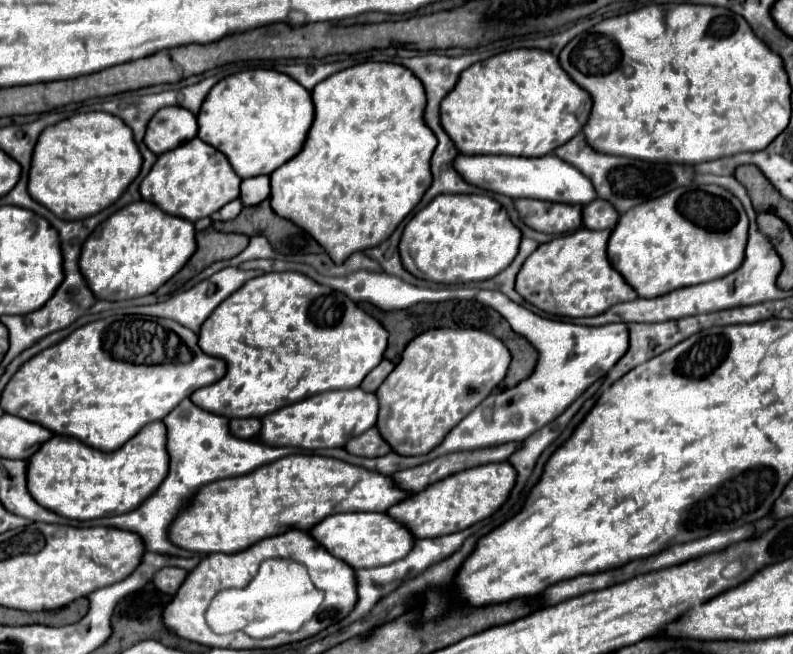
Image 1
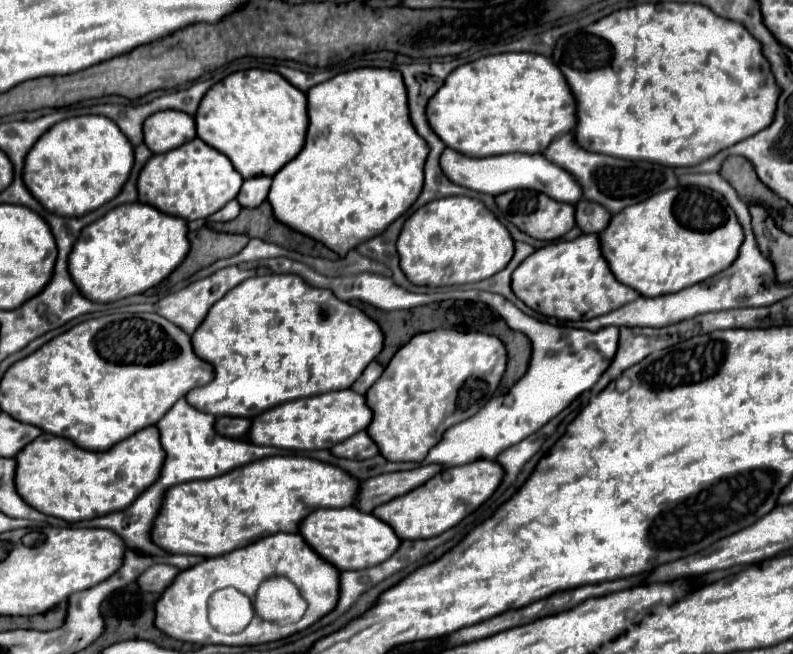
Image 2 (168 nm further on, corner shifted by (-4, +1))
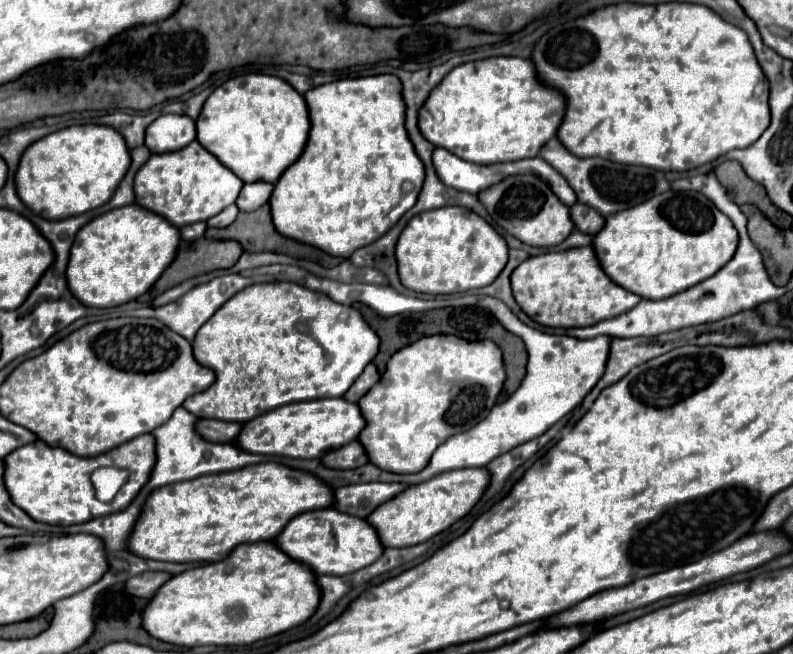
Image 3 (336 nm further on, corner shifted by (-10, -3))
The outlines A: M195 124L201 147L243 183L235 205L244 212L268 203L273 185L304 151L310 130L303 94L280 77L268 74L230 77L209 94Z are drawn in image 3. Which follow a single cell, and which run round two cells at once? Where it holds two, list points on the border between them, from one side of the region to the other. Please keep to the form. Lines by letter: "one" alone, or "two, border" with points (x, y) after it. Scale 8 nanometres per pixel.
A: two, border (243, 183), (269, 182), (273, 184)

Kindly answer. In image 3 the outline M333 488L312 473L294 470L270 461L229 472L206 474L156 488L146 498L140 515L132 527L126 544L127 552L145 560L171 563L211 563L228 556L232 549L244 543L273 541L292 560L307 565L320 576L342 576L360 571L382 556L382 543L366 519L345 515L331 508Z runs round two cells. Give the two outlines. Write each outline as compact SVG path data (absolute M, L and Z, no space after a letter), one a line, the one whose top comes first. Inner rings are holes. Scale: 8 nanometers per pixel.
M274 461L256 463L254 465L245 466L244 468L239 468L239 470L232 470L229 472L197 476L191 480L167 484L167 486L156 488L151 492L142 506L140 515L138 516L138 519L136 519L136 523L134 523L134 527L132 527L132 533L128 537L126 544L126 550L127 552L131 552L131 554L135 554L135 556L138 556L139 558L145 558L145 560L161 560L162 562L171 563L218 562L218 560L222 560L225 556L228 556L228 554L232 552L232 549L237 548L240 544L273 541L273 538L276 538L276 535L282 532L284 526L286 526L287 522L293 520L294 516L298 516L298 514L308 510L332 507L332 504L333 488L330 488L330 486L326 485L322 480L313 476L312 473L303 470L294 470Z
M331 507L308 510L294 516L282 532L273 538L273 544L292 560L307 565L317 576L324 574L345 577L375 563L384 550L378 534L366 519L345 515Z

